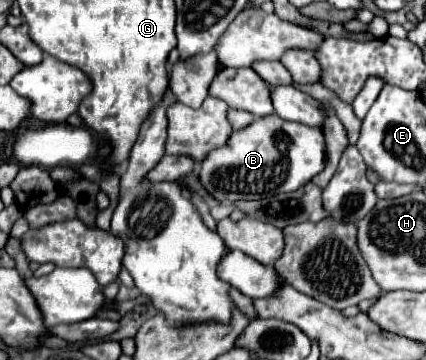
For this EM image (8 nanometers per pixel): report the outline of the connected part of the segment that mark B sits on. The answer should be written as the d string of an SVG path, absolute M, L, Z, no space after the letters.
M269 115L263 119L255 119L251 127L245 127L243 131L231 133L231 139L223 149L211 151L207 159L201 163L201 179L203 187L215 195L221 203L235 201L235 199L265 199L269 195L289 193L303 187L303 183L309 183L317 173L321 173L325 167L325 137L323 131L317 127L309 127L295 121L285 121L277 115Z

